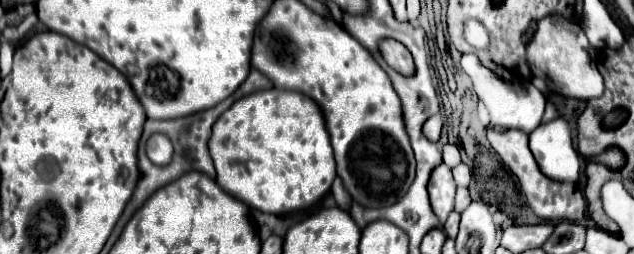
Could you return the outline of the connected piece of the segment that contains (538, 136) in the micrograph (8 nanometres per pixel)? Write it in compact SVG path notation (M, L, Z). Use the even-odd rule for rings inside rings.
M563 117L541 123L529 135L529 147L541 167L541 171L555 181L579 179L579 155L573 147L571 127Z

